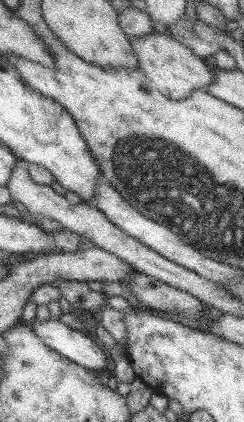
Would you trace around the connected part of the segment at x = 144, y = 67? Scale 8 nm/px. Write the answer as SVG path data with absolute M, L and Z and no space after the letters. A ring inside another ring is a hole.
M153 31L143 38L130 37L140 70L158 87L158 90L172 100L188 98L194 90L203 89L214 82L214 67L206 64L192 50L174 40L170 35Z

